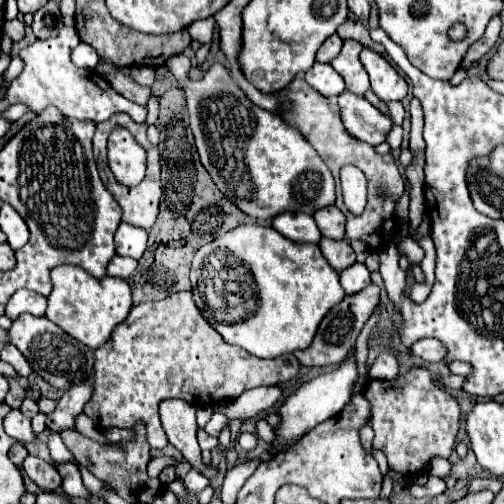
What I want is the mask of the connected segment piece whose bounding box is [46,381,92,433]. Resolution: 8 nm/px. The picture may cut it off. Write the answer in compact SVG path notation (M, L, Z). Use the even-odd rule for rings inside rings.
M84 381L84 385L74 385L72 389L68 389L56 403L56 409L48 415L46 427L54 433L76 429L76 417L82 413L82 407L90 399L90 395L92 395L92 381Z

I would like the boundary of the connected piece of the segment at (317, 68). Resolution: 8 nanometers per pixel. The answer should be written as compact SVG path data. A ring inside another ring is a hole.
M314 63L312 69L306 71L304 75L306 83L318 91L322 97L338 97L344 91L344 81L342 77L328 65L324 63Z

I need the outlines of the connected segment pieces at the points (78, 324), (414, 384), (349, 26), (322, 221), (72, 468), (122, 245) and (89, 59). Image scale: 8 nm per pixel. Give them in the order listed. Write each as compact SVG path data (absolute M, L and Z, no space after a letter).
M60 265L52 271L52 283L54 289L48 295L46 317L90 349L104 345L114 327L120 325L132 309L132 293L126 279L96 279L76 265Z
M412 369L392 381L372 379L364 389L370 401L370 421L374 427L374 447L384 451L390 469L414 477L426 469L426 463L440 455L450 457L458 433L460 407L456 399L442 391L428 369Z
M350 17L344 25L340 25L340 29L338 29L338 35L340 35L340 39L356 39L358 43L362 43L364 47L368 47L368 49L372 49L372 51L376 51L376 53L384 53L384 47L380 45L380 43L374 43L372 39L370 39L370 29L368 29L368 25L366 23L362 23L362 21L356 21L356 17Z
M330 205L328 209L320 209L314 213L314 221L320 229L320 233L324 237L330 239L344 239L344 225L346 225L346 217L340 209L336 209L336 205Z
M58 463L56 467L58 467L58 473L64 479L64 493L68 497L84 497L84 499L92 497L92 493L84 487L80 471L74 463Z
M122 223L116 231L116 253L124 257L140 259L142 253L146 251L146 241L148 241L146 229Z
M80 43L74 51L72 51L72 61L76 67L84 67L84 69L94 69L96 67L96 51L92 45L88 43Z

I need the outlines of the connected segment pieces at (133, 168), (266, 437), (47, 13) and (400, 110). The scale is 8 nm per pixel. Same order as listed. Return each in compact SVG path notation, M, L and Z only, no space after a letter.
M116 125L108 139L108 163L122 185L138 185L146 173L146 149L128 133L128 129Z
M260 419L258 423L256 423L256 429L258 429L258 437L262 439L262 441L266 441L266 443L270 443L270 441L274 441L276 439L276 433L274 433L274 429L264 421L264 419Z
M48 1L44 7L40 7L40 9L34 13L32 31L34 31L36 39L56 37L62 27L64 27L62 15L60 15L60 9L58 9L58 5L56 5L54 1Z
M392 101L387 104L389 108L389 116L392 122L396 125L402 125L404 116L405 116L405 109L401 101Z

